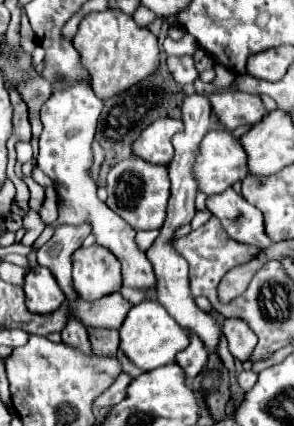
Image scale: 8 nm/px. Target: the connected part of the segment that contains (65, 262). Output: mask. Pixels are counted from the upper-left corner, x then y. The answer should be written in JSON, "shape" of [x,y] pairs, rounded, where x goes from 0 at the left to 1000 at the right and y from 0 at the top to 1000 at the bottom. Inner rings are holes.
{"shape":[[[197,531],[184,554],[129,587],[129,620],[177,634],[231,709],[265,704],[265,690],[245,671],[245,596],[279,577],[279,563],[299,549],[299,535]]]}

